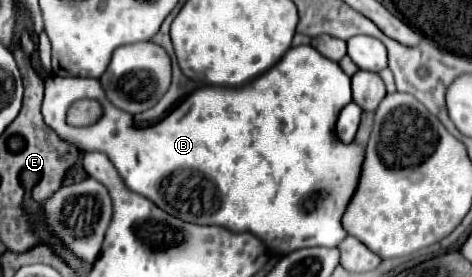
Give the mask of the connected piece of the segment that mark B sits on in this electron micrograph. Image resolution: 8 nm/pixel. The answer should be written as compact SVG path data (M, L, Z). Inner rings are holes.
M296 46L296 48L290 48L286 54L284 54L284 58L274 66L274 68L270 68L268 72L264 72L262 76L258 76L256 80L252 80L252 82L248 82L248 84L244 84L244 86L240 86L240 88L220 88L220 86L204 86L204 88L198 88L198 90L194 90L182 104L178 104L166 118L162 118L160 122L156 122L156 124L152 124L152 126L146 126L146 128L136 128L134 126L134 120L132 120L132 114L126 114L124 110L118 110L114 104L110 104L110 100L106 98L106 94L104 94L104 90L102 90L102 84L100 84L100 80L90 80L90 78L60 78L60 76L48 76L46 80L44 80L44 86L46 86L46 92L44 92L44 102L42 102L42 116L44 116L44 122L64 140L64 142L74 142L74 146L81 152L92 152L92 151L100 151L104 152L104 154L108 154L108 158L110 158L110 162L116 166L116 170L120 172L120 176L122 176L122 180L126 182L126 186L132 190L132 192L136 192L136 194L142 194L142 196L146 196L148 200L152 200L158 208L162 208L164 212L168 212L168 214L172 214L172 216L176 216L176 218L180 218L180 220L184 220L184 222L192 222L192 224L214 224L214 226L222 226L222 228L226 228L226 230L230 230L230 232L250 232L250 234L254 234L254 236L258 236L266 246L268 246L268 252L270 254L282 254L282 257L278 260L282 260L284 258L284 254L290 254L290 252L294 252L294 250L302 250L302 248L312 248L310 246L319 247L319 248L333 248L338 246L338 242L342 240L342 238L346 238L346 230L342 228L342 224L340 224L340 218L342 218L342 214L344 214L344 210L346 210L346 206L348 206L348 202L350 202L350 198L352 198L352 194L354 194L354 190L356 190L356 186L358 186L358 178L360 178L360 168L362 168L362 160L364 160L364 150L360 148L355 142L350 144L344 144L338 140L335 135L335 124L338 120L338 116L340 111L342 110L342 106L346 106L346 104L350 104L352 102L352 91L351 91L351 78L346 76L344 72L342 72L342 68L336 64L336 62L330 62L328 58L322 58L322 54L318 54L318 50L314 50L312 46ZM80 98L94 98L94 100L98 100L100 104L102 104L102 108L104 108L104 114L102 114L102 118L96 122L96 124L92 124L92 126L86 126L86 128L74 128L74 126L68 126L66 124L66 110L68 110L68 106L72 104L72 102L76 102L76 100L80 100Z

